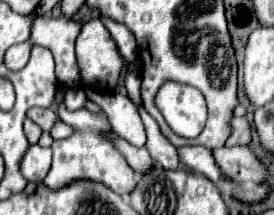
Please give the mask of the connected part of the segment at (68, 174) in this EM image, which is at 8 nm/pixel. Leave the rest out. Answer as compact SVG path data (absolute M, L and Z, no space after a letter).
M52 104L50 106L66 124L76 128L76 134L64 138L64 140L54 140L52 150L54 150L54 158L52 158L52 168L48 172L48 176L44 178L44 184L48 188L62 188L66 184L70 184L72 180L78 178L88 178L88 180L98 180L104 182L106 186L110 186L114 192L118 192L120 196L130 194L138 182L136 172L126 164L126 158L112 146L112 142L108 138L102 136L102 132L110 130L110 124L106 120L106 116L96 116L92 112L88 112L86 108L76 110L76 112L68 112L64 104Z

